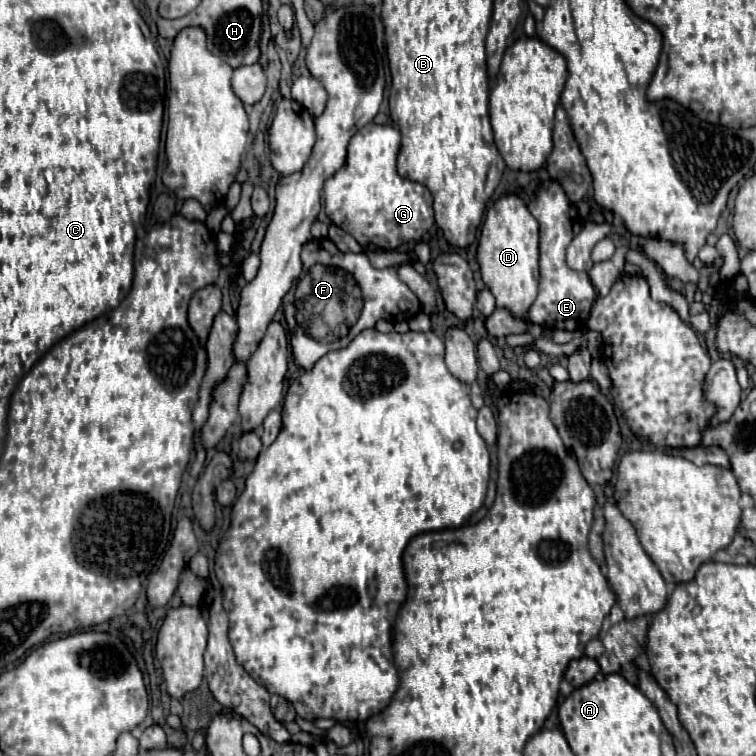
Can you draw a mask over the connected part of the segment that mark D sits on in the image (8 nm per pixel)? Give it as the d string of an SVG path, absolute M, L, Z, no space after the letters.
M505 194L487 210L477 246L477 262L485 286L495 296L497 308L507 308L515 320L525 320L529 306L537 298L539 224L521 198Z

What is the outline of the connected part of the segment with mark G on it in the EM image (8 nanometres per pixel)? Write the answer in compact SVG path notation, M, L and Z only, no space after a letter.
M379 124L363 126L349 140L343 168L323 184L327 216L361 246L373 244L383 250L395 250L407 242L419 242L435 222L431 192L423 184L397 174L399 144L399 128Z

